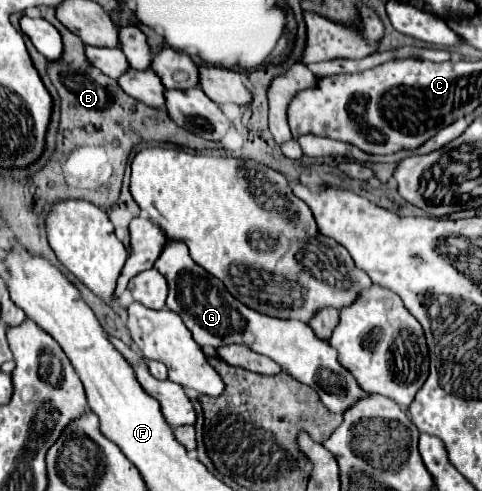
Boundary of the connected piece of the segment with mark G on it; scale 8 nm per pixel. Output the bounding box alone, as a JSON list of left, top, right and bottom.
[154,239,370,413]

